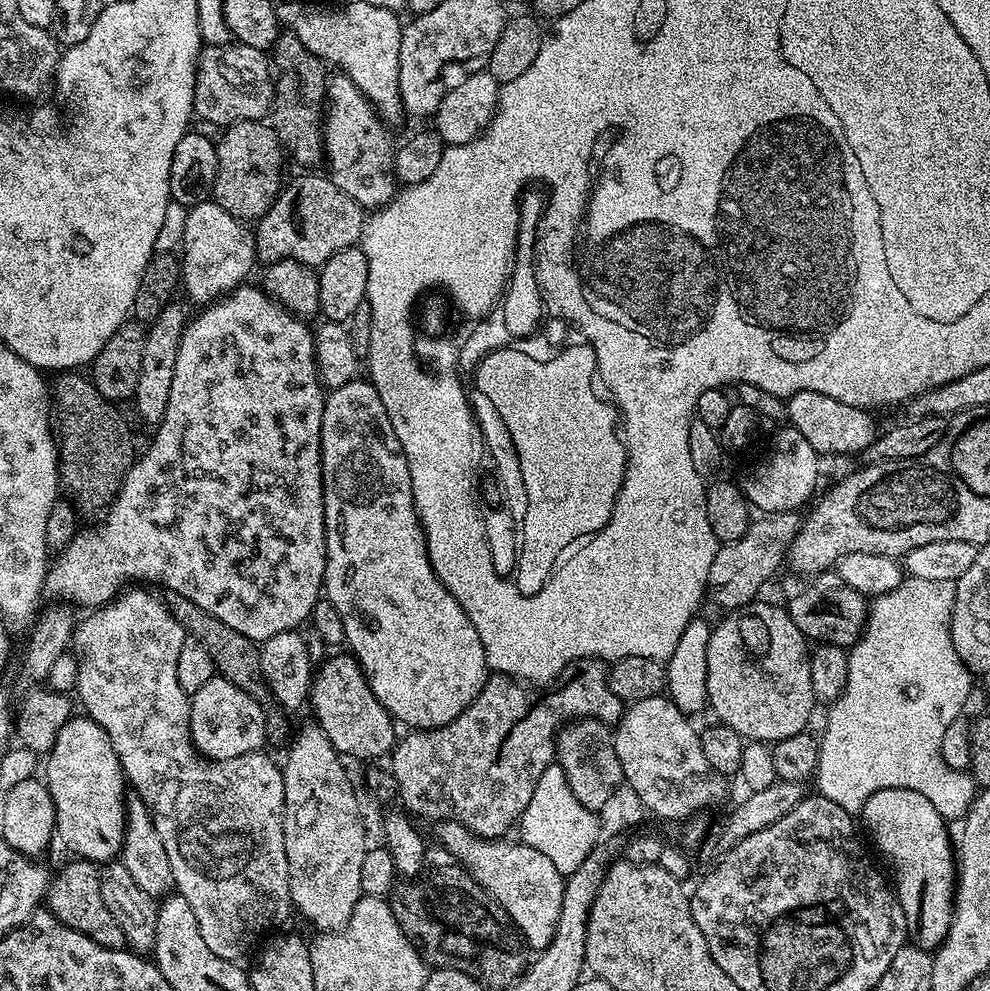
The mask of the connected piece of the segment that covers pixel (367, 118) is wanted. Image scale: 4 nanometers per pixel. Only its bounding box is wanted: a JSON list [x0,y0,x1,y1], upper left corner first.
[324,74,398,210]

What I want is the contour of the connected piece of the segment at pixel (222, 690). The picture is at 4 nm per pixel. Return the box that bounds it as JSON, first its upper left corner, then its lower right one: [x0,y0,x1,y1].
[190,676,265,760]

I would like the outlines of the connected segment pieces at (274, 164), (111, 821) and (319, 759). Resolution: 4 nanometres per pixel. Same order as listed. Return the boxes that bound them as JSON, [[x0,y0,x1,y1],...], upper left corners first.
[[211,120,285,222],[42,714,126,861],[282,721,366,930]]

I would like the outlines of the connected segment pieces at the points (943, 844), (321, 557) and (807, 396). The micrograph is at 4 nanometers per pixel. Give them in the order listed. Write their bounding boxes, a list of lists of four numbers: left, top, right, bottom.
[[862,788,958,950],[44,286,326,642],[786,390,878,458]]

